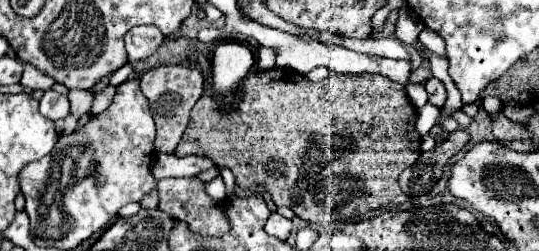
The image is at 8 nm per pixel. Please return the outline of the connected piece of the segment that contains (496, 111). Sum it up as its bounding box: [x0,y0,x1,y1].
[483,97,503,117]

